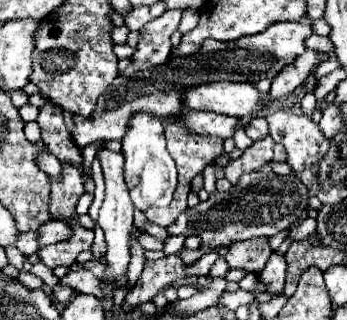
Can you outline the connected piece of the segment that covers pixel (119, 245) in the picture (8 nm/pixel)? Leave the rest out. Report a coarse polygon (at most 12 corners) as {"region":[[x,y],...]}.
{"region":[[101,149],[107,277],[127,273],[133,203],[123,153]]}

